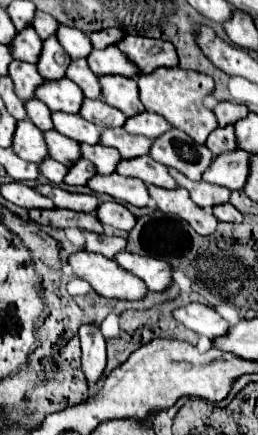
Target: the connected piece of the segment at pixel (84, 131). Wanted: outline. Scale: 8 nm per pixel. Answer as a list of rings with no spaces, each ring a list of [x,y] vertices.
[[[54,113],[52,121],[54,121],[54,127],[58,133],[62,133],[78,143],[88,143],[88,145],[100,143],[102,129],[96,129],[96,125],[92,125],[90,121],[84,121],[84,117],[80,117],[80,115]]]

